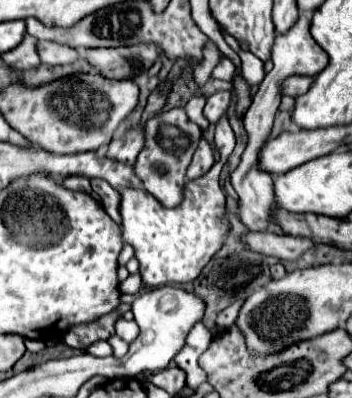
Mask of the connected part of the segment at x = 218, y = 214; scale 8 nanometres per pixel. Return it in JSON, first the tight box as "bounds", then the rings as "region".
{"bounds":[121,162,229,288],"region":[[[217,162],[203,178],[187,182],[185,198],[177,208],[161,206],[161,202],[145,190],[121,190],[123,242],[133,246],[145,286],[157,288],[165,284],[193,282],[211,256],[223,246],[223,240],[229,234],[229,224],[225,220],[225,192],[219,186],[221,168],[223,164]]]}

